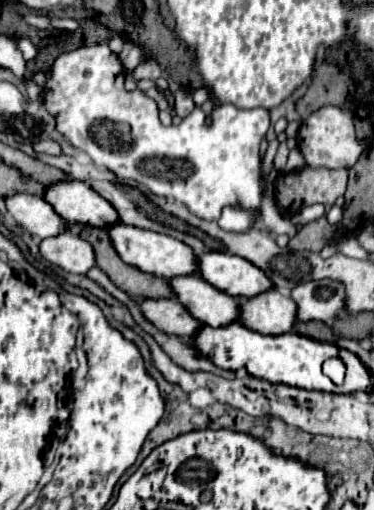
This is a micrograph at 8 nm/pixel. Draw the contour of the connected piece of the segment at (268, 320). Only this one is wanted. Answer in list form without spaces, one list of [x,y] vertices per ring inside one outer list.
[[[271,289],[241,305],[241,323],[261,335],[283,335],[297,323],[297,303]]]

